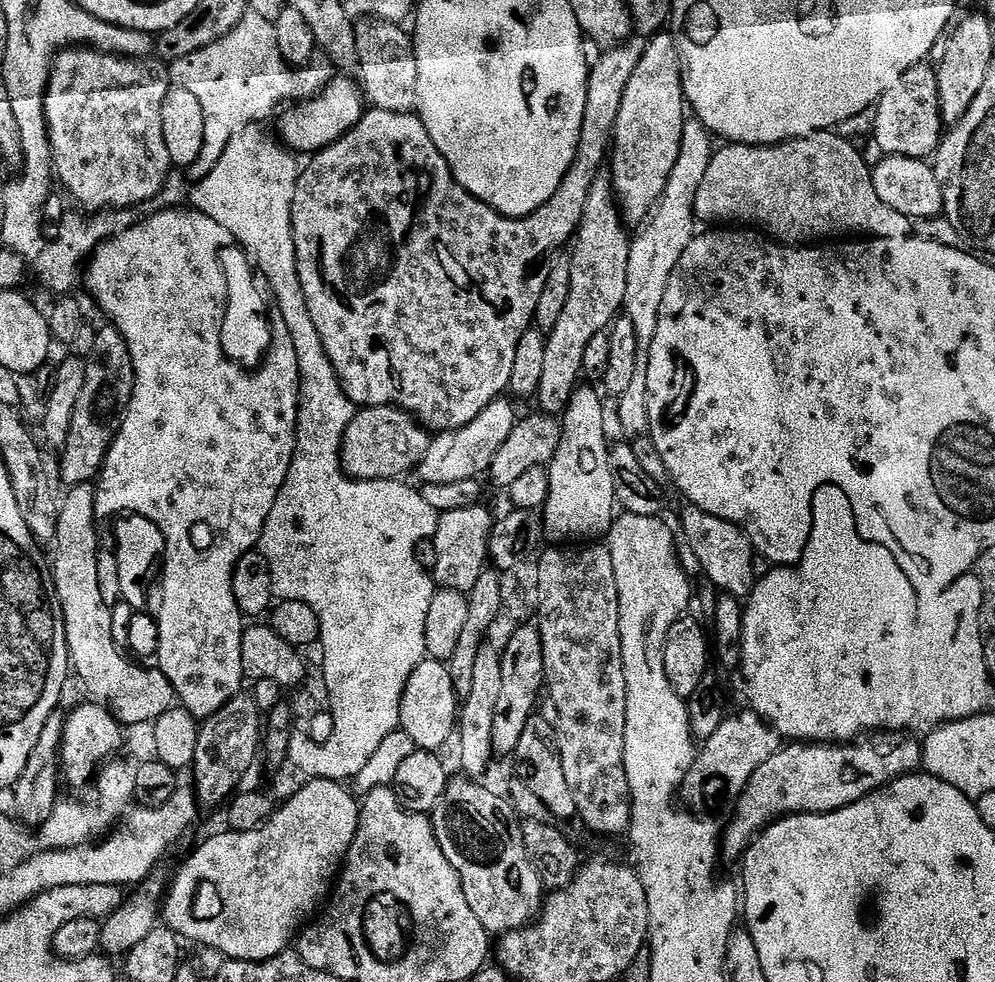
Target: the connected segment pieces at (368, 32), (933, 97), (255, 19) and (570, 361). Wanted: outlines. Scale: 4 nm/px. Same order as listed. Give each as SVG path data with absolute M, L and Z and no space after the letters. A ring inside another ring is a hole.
M364 18L355 25L357 50L359 52L359 71L364 71L362 91L372 108L387 112L411 113L417 107L416 83L418 66L414 51L414 40L403 32L399 23L391 20Z
M928 62L916 64L890 90L886 90L875 105L876 125L872 132L884 156L905 156L927 161L940 146L946 125L940 114L940 95L936 68ZM941 131L941 132L940 132Z
M255 10L245 12L230 34L218 42L171 61L171 83L182 90L190 90L202 106L202 114L206 114L202 154L198 162L186 169L189 181L206 178L206 174L214 170L218 158L222 158L222 150L226 150L234 134L249 124L264 122L272 111L275 113L281 107L279 104L283 100L290 99L299 90L300 80L291 71L295 72L280 53L275 23Z
M611 175L596 176L594 186L590 186L590 198L586 198L584 217L574 237L576 249L570 253L570 298L566 298L566 310L562 310L558 326L550 329L546 336L546 362L542 362L538 389L541 413L560 414L568 407L581 383L580 371L584 368L584 359L587 356L589 359L596 336L621 315L632 249L627 230Z

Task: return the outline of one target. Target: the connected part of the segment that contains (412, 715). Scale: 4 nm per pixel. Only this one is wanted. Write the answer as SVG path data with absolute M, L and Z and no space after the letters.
M426 658L416 667L400 703L400 728L425 752L436 752L451 736L453 739L458 728L458 697L445 661Z

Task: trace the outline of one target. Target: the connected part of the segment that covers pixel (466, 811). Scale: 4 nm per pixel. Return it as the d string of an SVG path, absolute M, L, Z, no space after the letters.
M449 779L448 789L440 799L440 805L430 814L432 824L436 827L436 836L450 866L454 866L460 876L466 898L485 930L490 934L503 934L527 928L539 917L546 904L546 880L524 844L522 820L510 811L506 800L504 805L498 793L483 788L484 784L475 779L461 779Z

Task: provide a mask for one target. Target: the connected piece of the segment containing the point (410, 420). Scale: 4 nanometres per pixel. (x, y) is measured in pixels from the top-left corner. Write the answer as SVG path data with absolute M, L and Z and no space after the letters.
M374 406L360 408L358 415L350 422L344 435L344 445L340 451L340 461L344 463L344 470L353 480L394 480L407 477L407 472L415 473L426 458L430 450L433 437L429 429L419 423L410 412L403 412L400 408L391 406Z

